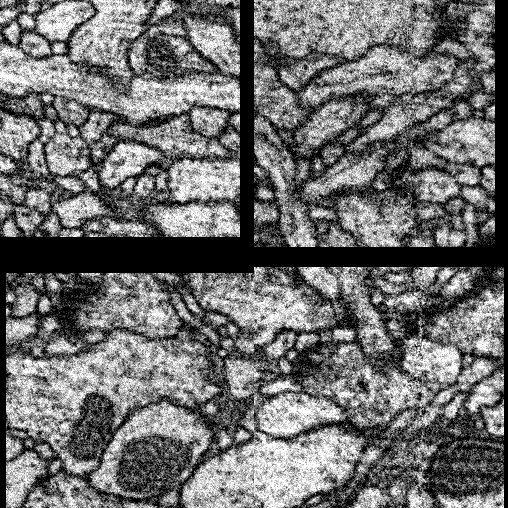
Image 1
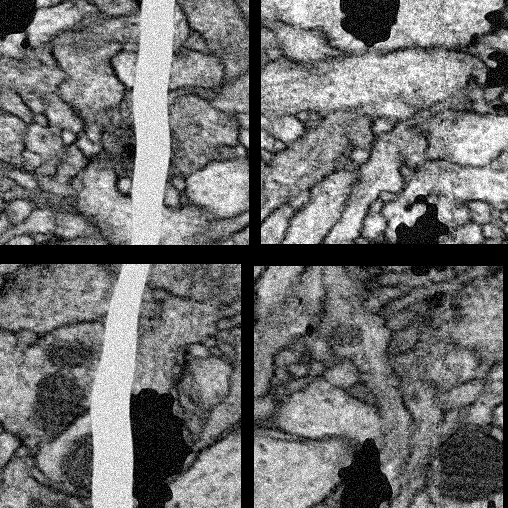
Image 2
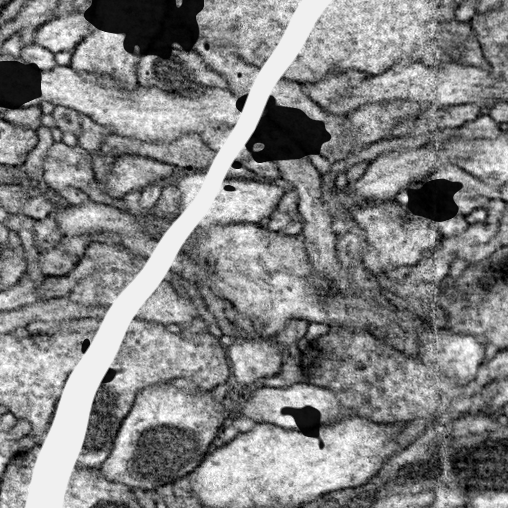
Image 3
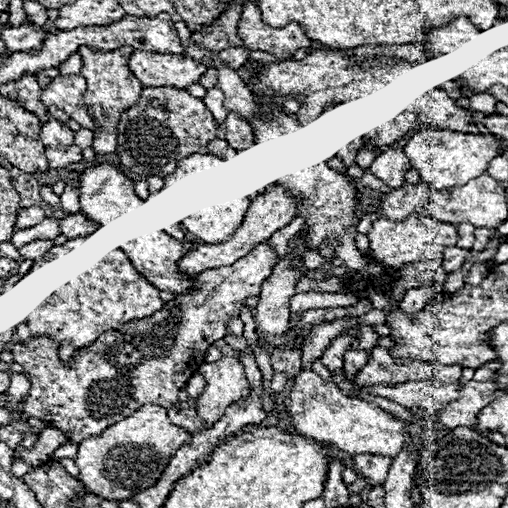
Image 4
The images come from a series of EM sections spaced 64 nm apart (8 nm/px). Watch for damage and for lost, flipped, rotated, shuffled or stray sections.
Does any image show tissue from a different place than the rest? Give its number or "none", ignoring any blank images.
none

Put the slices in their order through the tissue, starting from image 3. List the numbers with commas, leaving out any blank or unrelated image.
3, 1, 2, 4

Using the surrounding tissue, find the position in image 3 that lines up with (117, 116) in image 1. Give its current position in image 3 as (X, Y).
(121, 127)

